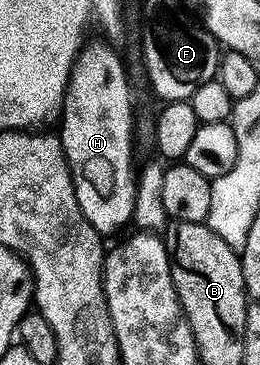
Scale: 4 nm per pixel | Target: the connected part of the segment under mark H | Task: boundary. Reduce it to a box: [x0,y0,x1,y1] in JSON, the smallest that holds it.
[57,40,137,235]

